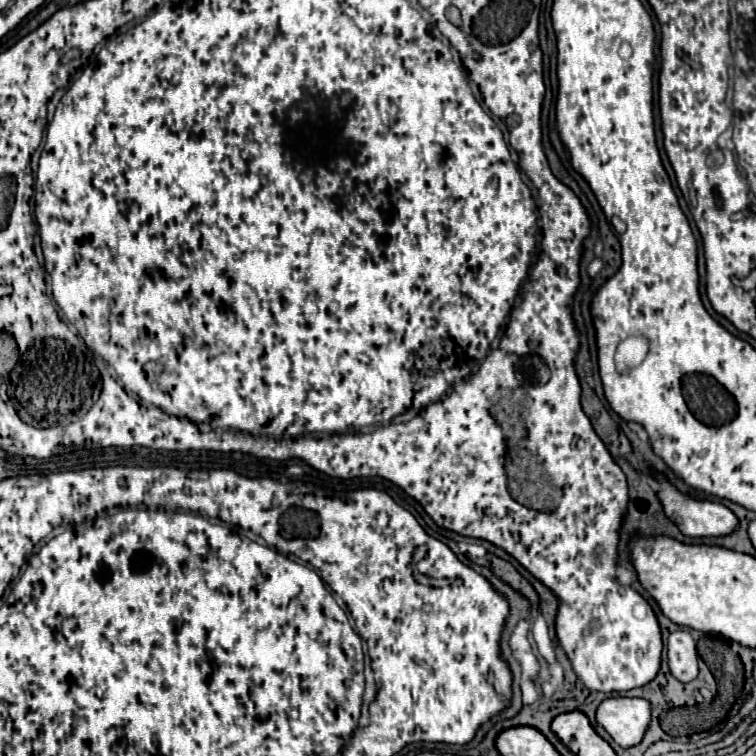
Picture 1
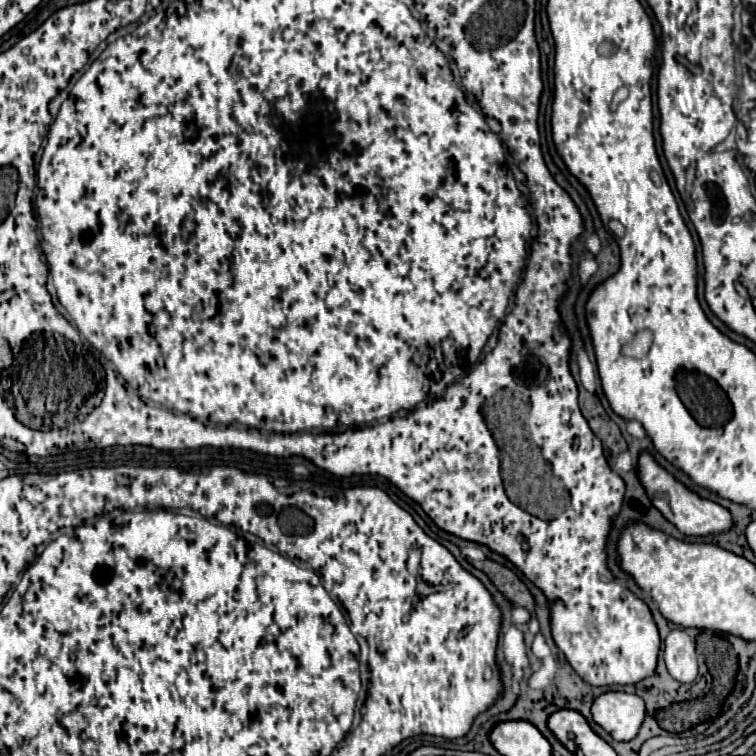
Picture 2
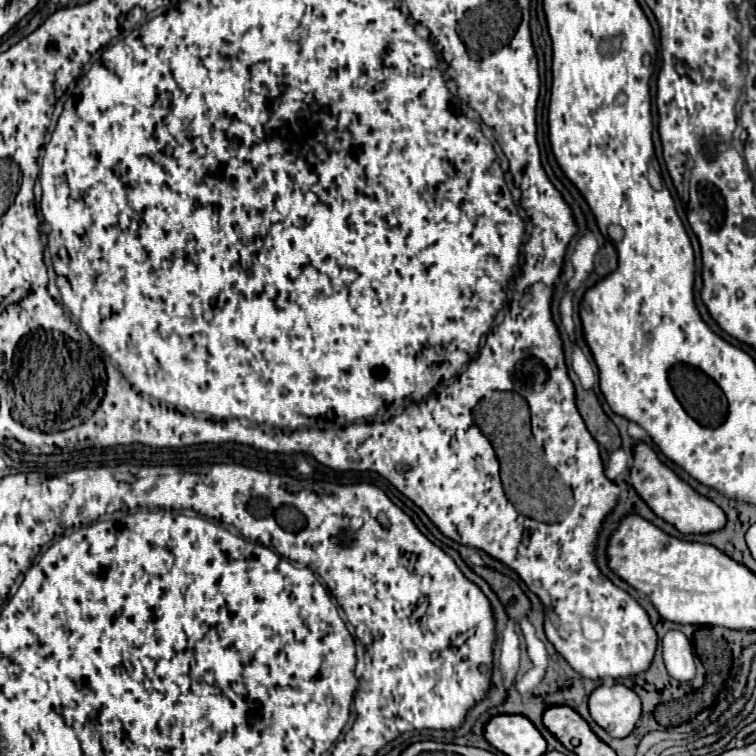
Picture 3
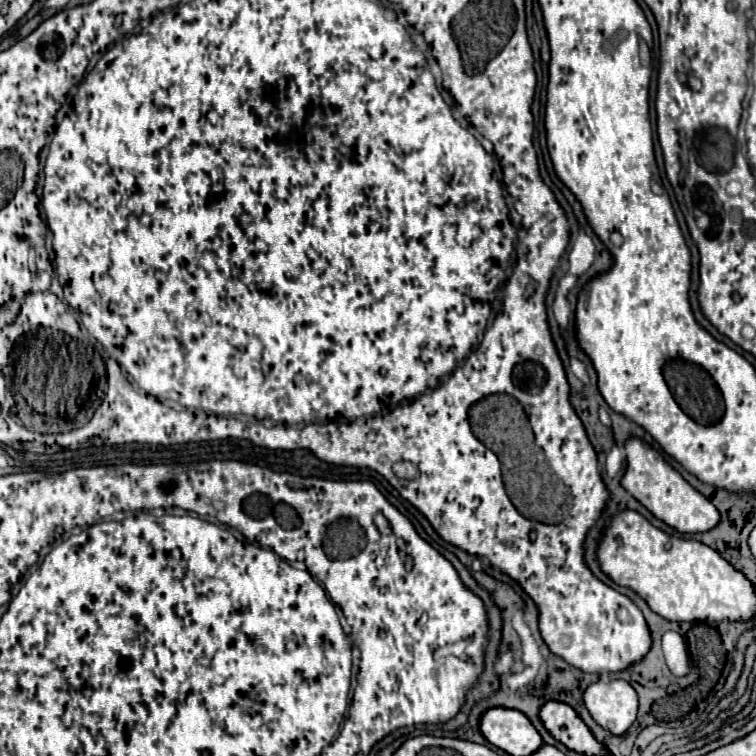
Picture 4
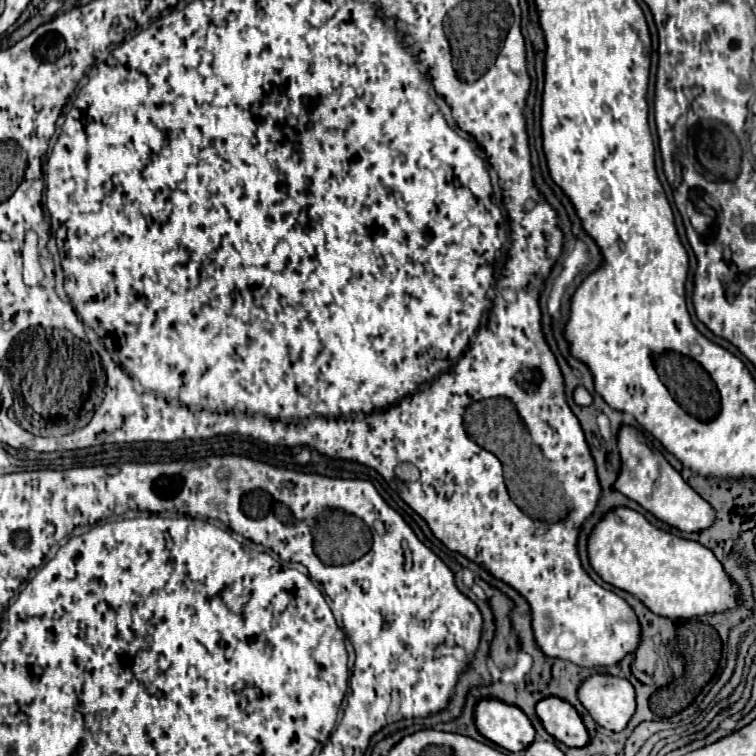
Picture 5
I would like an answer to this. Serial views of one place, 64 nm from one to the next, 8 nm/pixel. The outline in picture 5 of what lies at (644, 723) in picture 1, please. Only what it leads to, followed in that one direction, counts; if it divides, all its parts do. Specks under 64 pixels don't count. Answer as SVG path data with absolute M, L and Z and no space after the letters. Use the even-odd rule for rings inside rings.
M594 674L584 680L578 698L590 716L612 732L622 732L636 712L632 684L608 674Z

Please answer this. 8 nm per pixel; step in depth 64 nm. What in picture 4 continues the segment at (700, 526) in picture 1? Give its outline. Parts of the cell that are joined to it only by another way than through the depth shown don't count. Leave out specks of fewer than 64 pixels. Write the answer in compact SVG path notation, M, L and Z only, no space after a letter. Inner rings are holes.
M632 438L626 442L626 458L628 470L622 478L622 486L642 502L656 518L676 528L682 534L708 532L720 522L720 512L716 506L704 498L698 490L694 490L652 446L648 446L642 438Z

